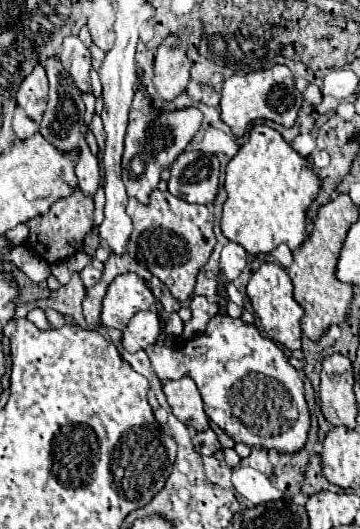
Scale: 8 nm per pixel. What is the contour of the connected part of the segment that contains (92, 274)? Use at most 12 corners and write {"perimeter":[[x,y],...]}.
{"perimeter":[[92,265],[80,271],[80,281],[88,289],[98,283],[102,271]]}

